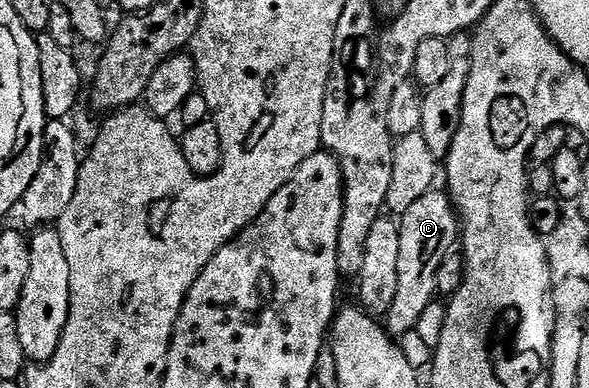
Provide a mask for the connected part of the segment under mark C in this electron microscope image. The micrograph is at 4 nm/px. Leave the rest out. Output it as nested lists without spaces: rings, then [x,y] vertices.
[[[442,189],[439,190],[427,190],[398,219],[401,248],[397,259],[397,296],[393,300],[393,308],[389,308],[385,316],[385,329],[396,340],[414,330],[425,308],[436,301],[438,269],[461,242],[461,223],[455,205]]]

